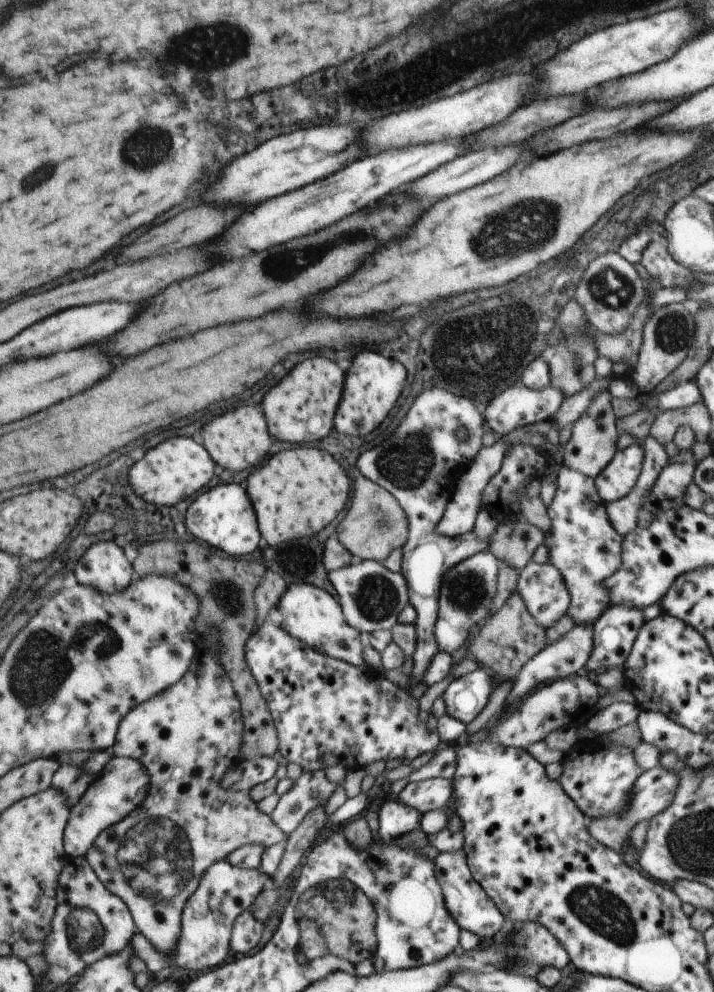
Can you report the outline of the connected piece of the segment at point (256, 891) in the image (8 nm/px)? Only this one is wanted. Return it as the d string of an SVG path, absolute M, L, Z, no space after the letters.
M227 859L218 861L207 870L201 880L200 888L184 908L183 935L180 937L176 951L162 952L141 932L137 932L131 942L134 952L153 973L167 968L208 971L221 966L219 964L229 956L229 950L232 950L232 933L237 918L251 909L259 894L266 888L266 882L270 881L271 878L260 869L249 871L233 867Z

